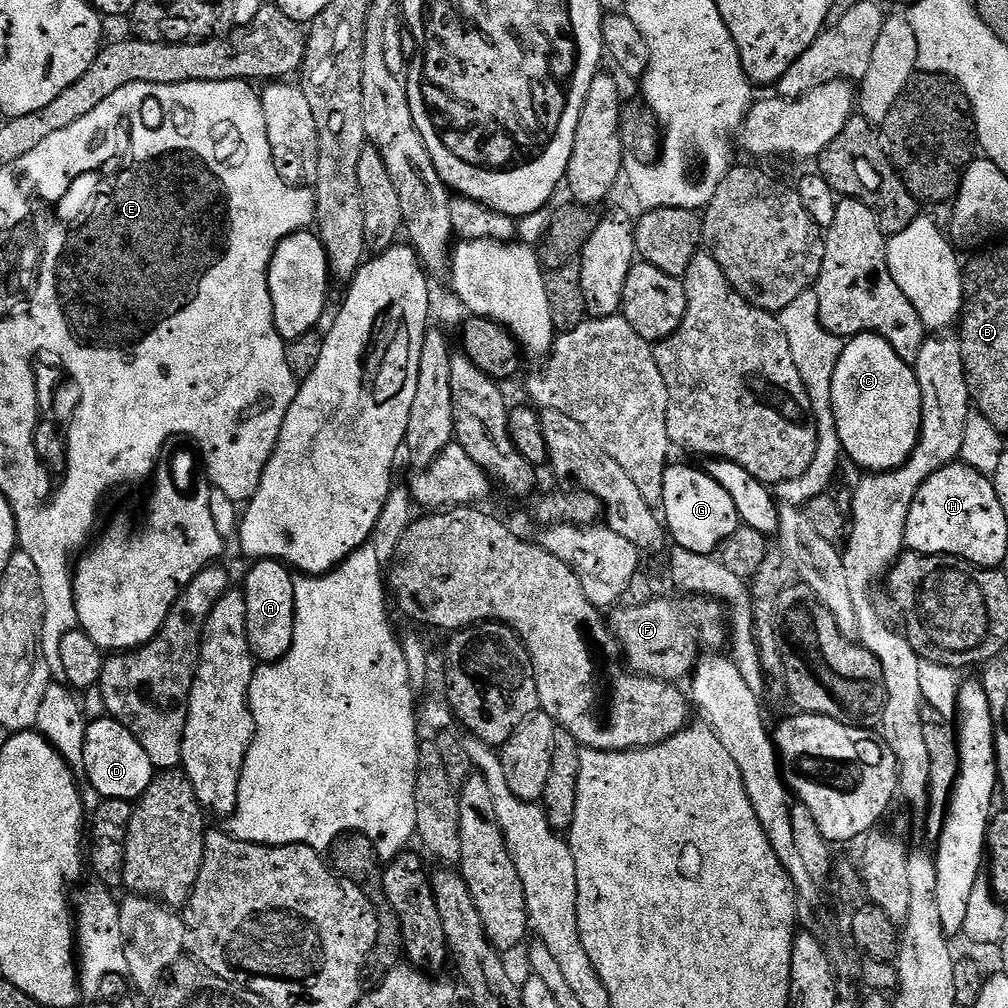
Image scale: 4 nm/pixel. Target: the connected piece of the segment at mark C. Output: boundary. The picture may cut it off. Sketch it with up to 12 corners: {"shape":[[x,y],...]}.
{"shape":[[875,332],[832,379],[843,455],[865,473],[908,461],[922,390]]}

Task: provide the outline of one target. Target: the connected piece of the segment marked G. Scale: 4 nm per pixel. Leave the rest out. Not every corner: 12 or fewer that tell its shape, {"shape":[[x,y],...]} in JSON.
{"shape":[[664,469],[662,520],[675,547],[715,553],[742,526],[704,470]]}

